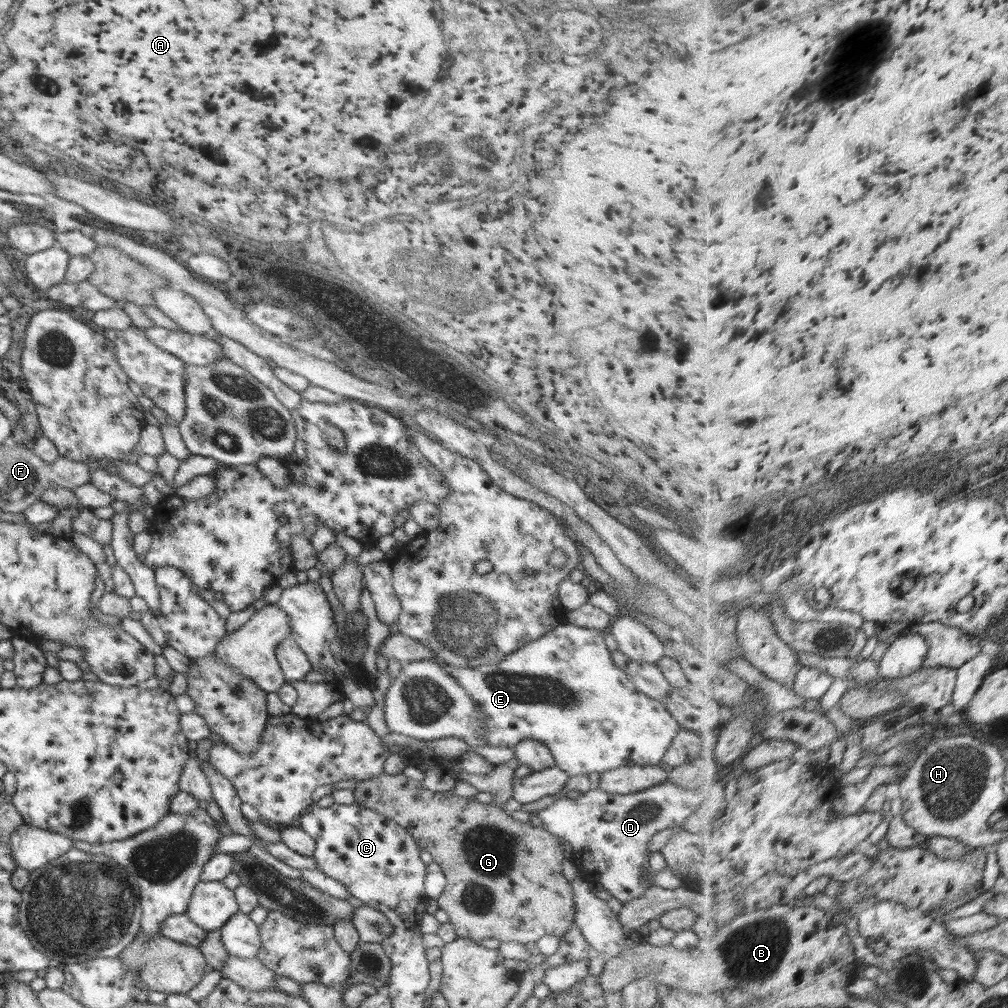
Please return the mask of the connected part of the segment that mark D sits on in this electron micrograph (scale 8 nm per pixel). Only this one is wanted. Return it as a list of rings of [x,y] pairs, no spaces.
[[[669,781],[632,794],[610,794],[590,789],[578,798],[563,795],[537,815],[547,832],[572,846],[571,859],[580,869],[579,876],[594,886],[602,884],[604,890],[626,904],[644,894],[652,885],[641,879],[643,870],[650,868],[650,839],[664,829],[682,826],[685,819],[702,804],[697,793]]]

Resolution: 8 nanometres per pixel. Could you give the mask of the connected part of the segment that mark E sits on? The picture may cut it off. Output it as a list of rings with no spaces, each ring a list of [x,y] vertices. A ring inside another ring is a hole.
[[[564,622],[556,626],[556,628],[550,632],[543,634],[540,638],[527,642],[524,646],[515,650],[500,662],[489,665],[481,664],[474,668],[470,668],[469,666],[450,666],[449,664],[442,664],[442,666],[447,673],[450,673],[458,681],[462,689],[468,691],[468,696],[470,696],[470,699],[474,702],[474,706],[480,710],[480,714],[486,716],[484,740],[486,740],[486,744],[490,747],[508,747],[514,750],[516,744],[520,744],[520,740],[530,740],[530,738],[532,738],[532,740],[538,740],[540,744],[544,744],[544,746],[550,750],[555,761],[555,767],[566,772],[568,777],[590,775],[593,772],[600,775],[606,773],[606,771],[624,766],[659,766],[681,727],[671,716],[670,712],[664,709],[661,702],[648,698],[646,694],[637,691],[634,683],[630,680],[630,677],[625,671],[614,665],[614,661],[612,661],[612,657],[610,657],[611,652],[608,651],[608,647],[606,647],[606,643],[604,643],[606,633],[606,630],[587,629]]]

